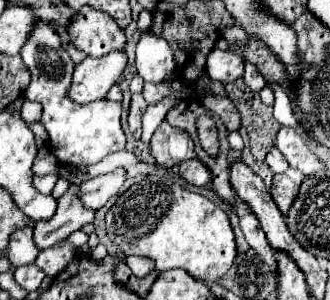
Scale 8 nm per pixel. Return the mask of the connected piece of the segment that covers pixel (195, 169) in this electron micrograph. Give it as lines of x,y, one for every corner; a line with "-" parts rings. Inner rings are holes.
187,160
187,162
181,162
179,166
179,174
181,178
191,184
191,186
207,186
211,182
211,176
209,176
209,170
199,162
199,160

